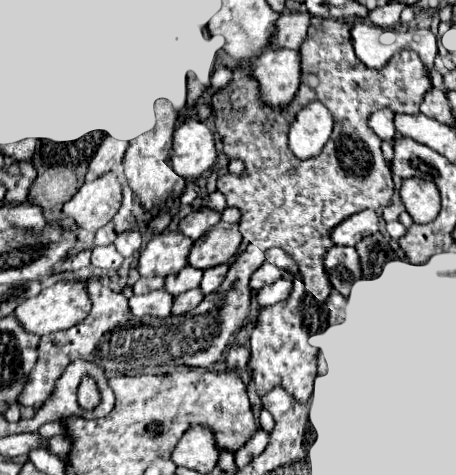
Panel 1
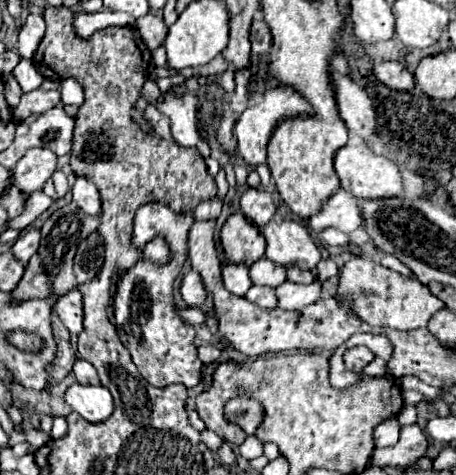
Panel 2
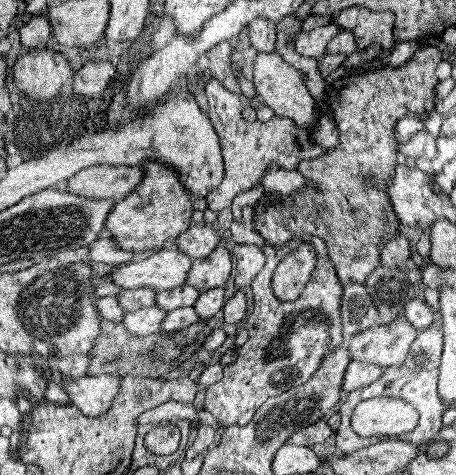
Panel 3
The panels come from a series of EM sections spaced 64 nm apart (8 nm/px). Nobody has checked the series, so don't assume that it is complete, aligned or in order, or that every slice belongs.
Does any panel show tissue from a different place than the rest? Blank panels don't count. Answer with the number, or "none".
none

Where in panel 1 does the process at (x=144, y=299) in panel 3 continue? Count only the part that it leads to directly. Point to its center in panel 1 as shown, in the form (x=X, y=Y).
(x=142, y=286)

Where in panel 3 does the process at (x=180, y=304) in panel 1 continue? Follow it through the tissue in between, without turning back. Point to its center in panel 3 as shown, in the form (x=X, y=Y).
(x=182, y=317)

